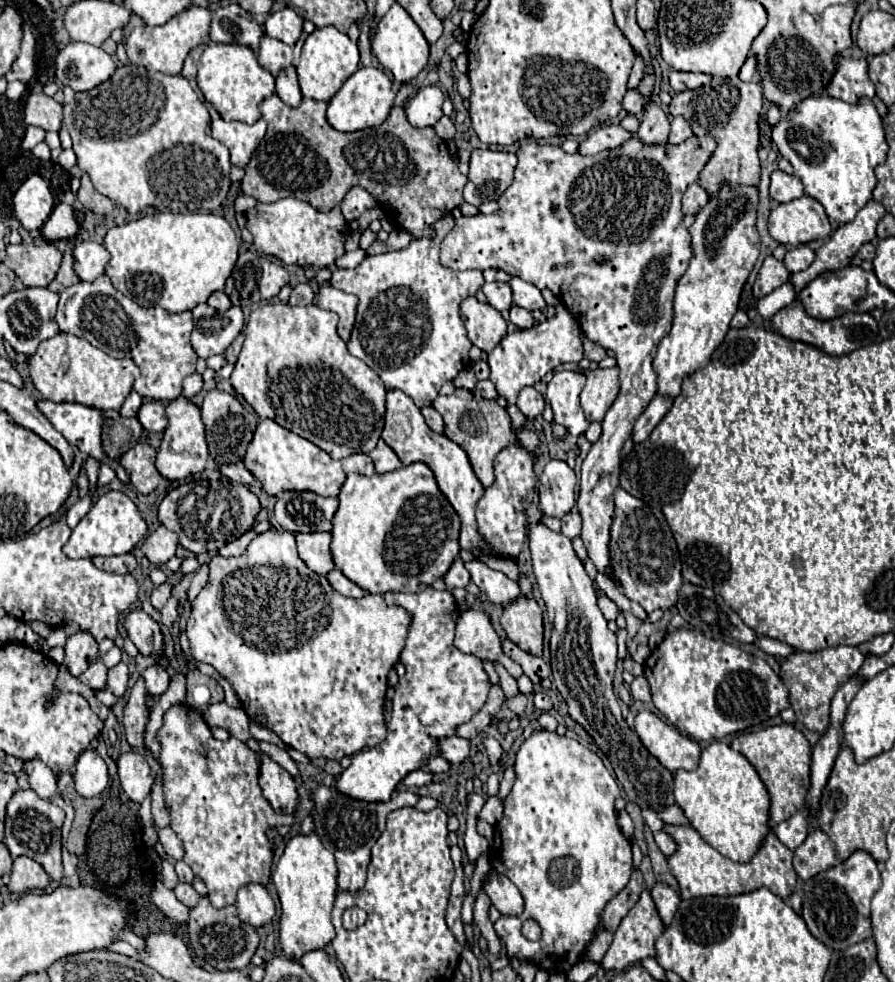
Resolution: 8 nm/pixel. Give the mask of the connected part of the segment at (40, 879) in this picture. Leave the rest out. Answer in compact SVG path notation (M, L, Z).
M16 857L14 865L12 865L12 873L10 873L10 883L8 889L12 893L28 893L32 889L44 889L50 883L48 873L44 871L44 867L40 867L40 863L36 863L34 859L28 857Z

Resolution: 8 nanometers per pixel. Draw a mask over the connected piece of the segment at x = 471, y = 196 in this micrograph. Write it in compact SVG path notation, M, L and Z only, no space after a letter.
M474 149L468 183L464 187L464 201L480 207L484 201L498 199L510 187L516 163L518 159L514 153Z

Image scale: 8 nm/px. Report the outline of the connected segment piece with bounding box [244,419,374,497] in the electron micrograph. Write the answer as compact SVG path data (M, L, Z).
M264 419L258 425L254 439L248 447L248 453L244 457L244 465L248 467L248 471L252 471L252 475L262 483L264 491L270 495L278 495L284 491L306 491L306 489L310 489L318 495L338 497L340 487L342 487L342 483L350 471L360 473L360 475L372 475L374 473L374 465L372 465L372 459L368 455L356 453L356 455L350 455L346 459L336 461L326 451L316 447L314 443L302 439L300 435L294 435L292 431L288 431L284 427L280 427L272 419Z

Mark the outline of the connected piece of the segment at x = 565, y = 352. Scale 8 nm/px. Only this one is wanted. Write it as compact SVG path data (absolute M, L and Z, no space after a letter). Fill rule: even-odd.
M556 305L554 317L530 329L508 333L488 353L488 365L490 365L488 379L494 383L500 397L504 397L508 403L514 403L522 387L538 383L548 371L554 371L560 363L570 363L570 361L578 363L582 357L584 357L584 349L582 349L582 339L580 339L580 329L576 319L564 305Z

